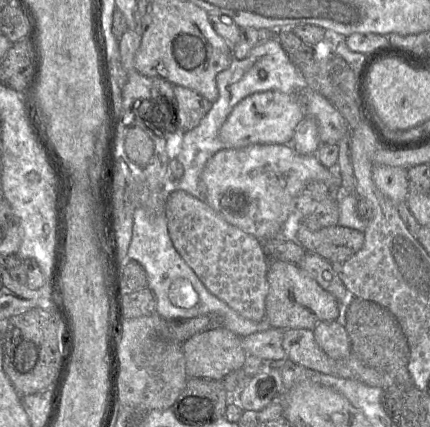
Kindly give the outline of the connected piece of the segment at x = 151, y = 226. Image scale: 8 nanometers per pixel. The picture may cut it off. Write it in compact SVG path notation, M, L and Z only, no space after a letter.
M143 207L135 209L132 237L127 255L129 259L137 261L145 269L148 279L147 287L156 296L156 313L160 317L164 319L184 319L194 318L210 312L221 313L225 318L224 328L239 337L249 336L271 328L266 318L259 322L246 319L208 291L173 246L165 214L148 214Z

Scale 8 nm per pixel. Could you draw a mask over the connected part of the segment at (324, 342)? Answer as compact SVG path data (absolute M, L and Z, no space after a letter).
M322 321L314 327L313 333L321 350L330 358L340 360L352 353L348 332L338 321Z

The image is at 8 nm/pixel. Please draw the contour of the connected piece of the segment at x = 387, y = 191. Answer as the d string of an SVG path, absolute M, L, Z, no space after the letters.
M374 165L373 180L377 187L395 204L406 201L409 193L409 168Z

